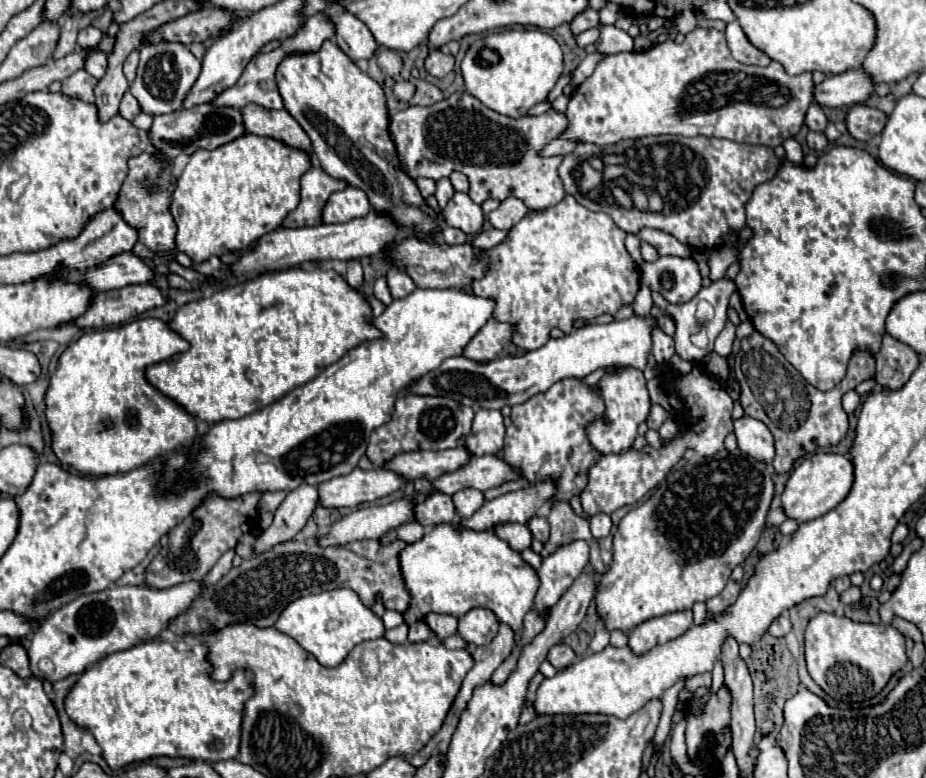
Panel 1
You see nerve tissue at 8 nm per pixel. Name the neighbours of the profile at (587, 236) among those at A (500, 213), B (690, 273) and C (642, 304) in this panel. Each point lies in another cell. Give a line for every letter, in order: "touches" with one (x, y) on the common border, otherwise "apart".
A: touches (519, 220)
B: touches (641, 272)
C: touches (637, 293)

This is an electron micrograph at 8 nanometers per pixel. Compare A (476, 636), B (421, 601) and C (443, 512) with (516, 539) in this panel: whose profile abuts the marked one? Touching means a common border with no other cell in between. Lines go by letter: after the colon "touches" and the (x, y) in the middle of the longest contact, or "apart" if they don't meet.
A: apart
B: touches (506, 542)
C: apart

